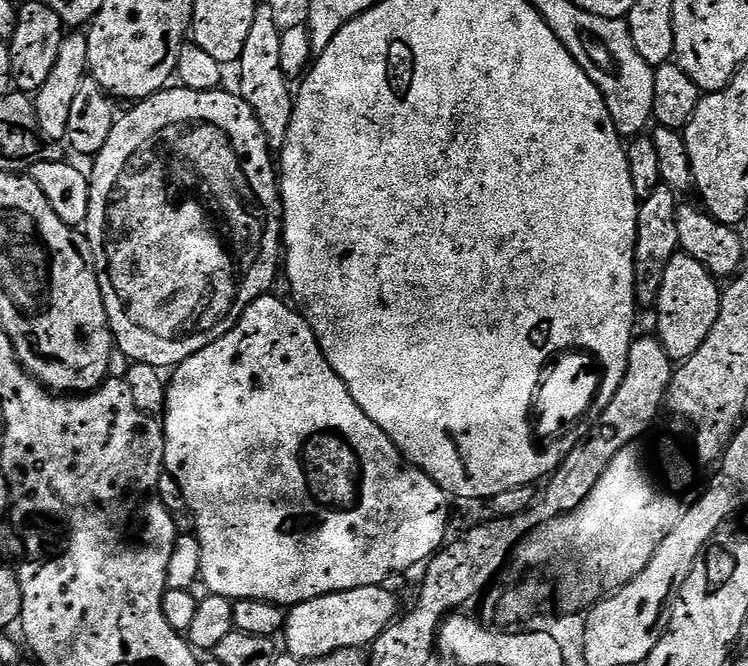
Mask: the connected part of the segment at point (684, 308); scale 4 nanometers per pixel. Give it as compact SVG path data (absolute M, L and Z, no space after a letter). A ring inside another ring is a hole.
M683 254L670 258L670 266L666 266L666 278L662 278L662 290L656 299L654 311L655 331L673 362L690 359L700 349L702 342L706 342L720 309L722 288L716 284L719 284L717 277L711 276L702 262Z

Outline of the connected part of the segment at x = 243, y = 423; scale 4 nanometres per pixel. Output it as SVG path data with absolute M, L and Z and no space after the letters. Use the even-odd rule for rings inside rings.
M265 294L258 297L257 300L245 310L242 318L226 335L215 340L210 346L198 350L198 354L186 358L180 364L176 365L170 376L168 407L165 408L162 413L162 423L164 425L164 467L167 475L169 477L172 475L173 478L176 479L177 486L184 491L184 500L188 503L189 510L196 515L196 529L194 529L194 532L200 541L200 553L202 554L200 580L202 584L208 587L207 591L213 596L221 596L233 602L237 600L265 600L268 604L278 604L281 606L301 604L310 598L322 598L326 594L334 594L335 592L358 590L362 586L374 586L375 584L381 586L387 585L389 583L388 579L390 579L395 572L408 572L415 564L421 563L420 565L423 565L425 562L431 560L432 557L444 547L450 536L450 533L448 533L448 503L450 503L450 497L448 493L443 492L422 469L416 468L414 465L408 463L400 452L400 449L397 448L396 443L364 413L362 406L358 406L358 402L354 402L354 398L350 394L346 382L342 382L342 378L338 378L338 374L330 366L326 354L322 354L318 338L303 315L301 315L291 303L289 303L290 305L283 304L278 297L272 295L273 294Z

